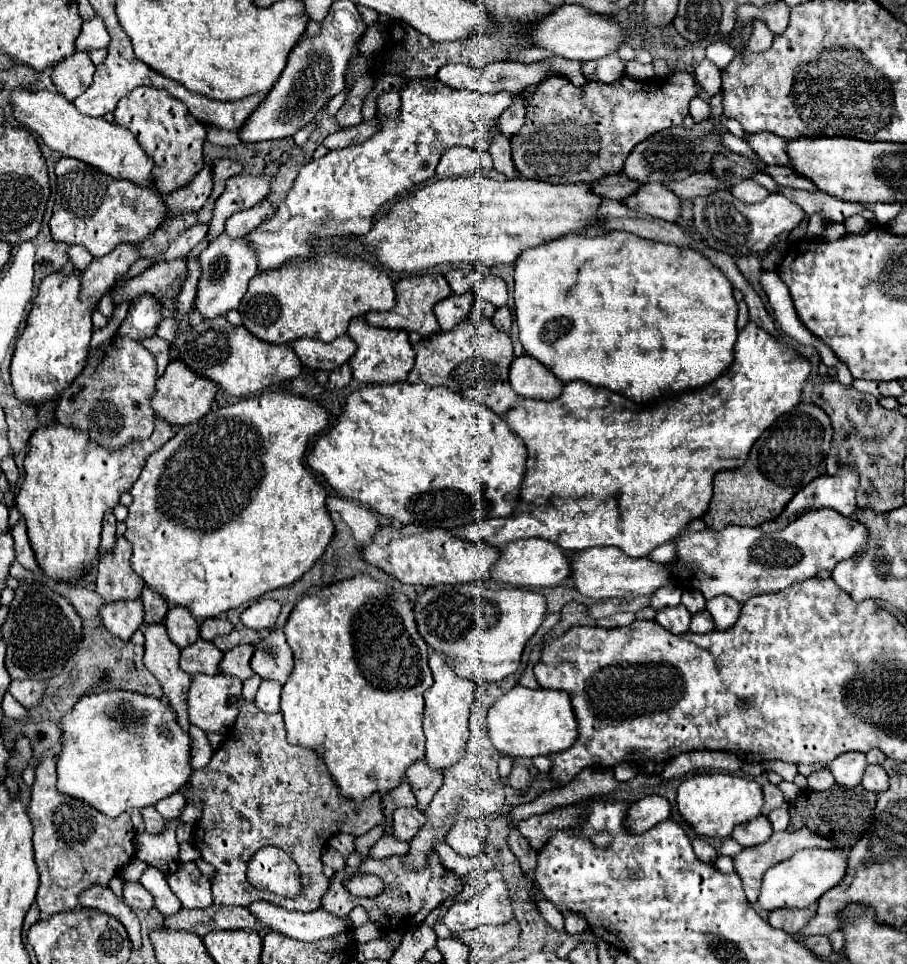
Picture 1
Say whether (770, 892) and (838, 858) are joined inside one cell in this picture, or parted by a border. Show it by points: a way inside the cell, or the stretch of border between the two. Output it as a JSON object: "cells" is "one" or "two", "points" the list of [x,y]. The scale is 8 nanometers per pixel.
{"cells":"one","points":[[771,890]]}

